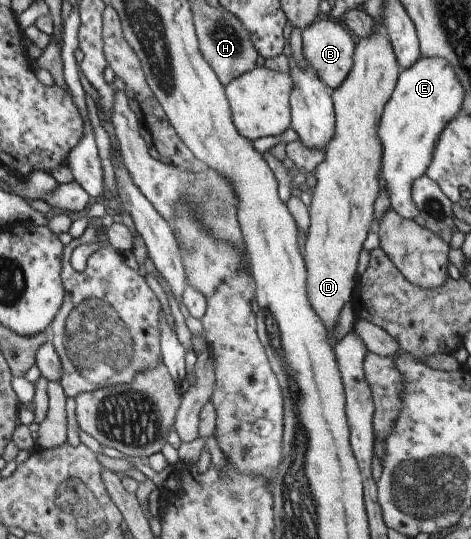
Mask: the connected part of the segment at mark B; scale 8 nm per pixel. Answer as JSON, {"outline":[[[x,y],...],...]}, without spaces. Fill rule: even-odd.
{"outline":[[[326,19],[315,21],[310,27],[303,29],[301,36],[302,53],[308,64],[318,74],[318,77],[331,91],[341,86],[352,69],[356,47],[352,35],[338,21]]]}

